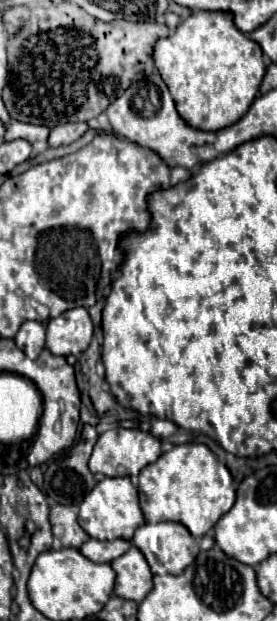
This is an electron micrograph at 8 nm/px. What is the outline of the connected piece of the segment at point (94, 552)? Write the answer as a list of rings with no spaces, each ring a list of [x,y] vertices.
[[[90,538],[88,542],[84,542],[84,546],[80,546],[78,550],[92,562],[112,562],[116,560],[118,556],[122,556],[128,548],[132,546],[132,542],[128,540],[112,540],[112,542],[100,542],[100,540],[94,540]]]

